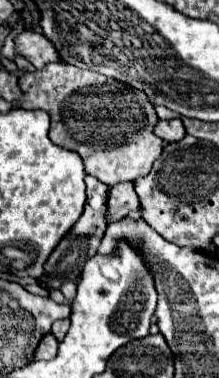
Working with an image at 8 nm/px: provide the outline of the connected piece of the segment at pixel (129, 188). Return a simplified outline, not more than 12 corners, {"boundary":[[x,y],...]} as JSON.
{"boundary":[[133,182],[109,188],[107,222],[139,212]]}

